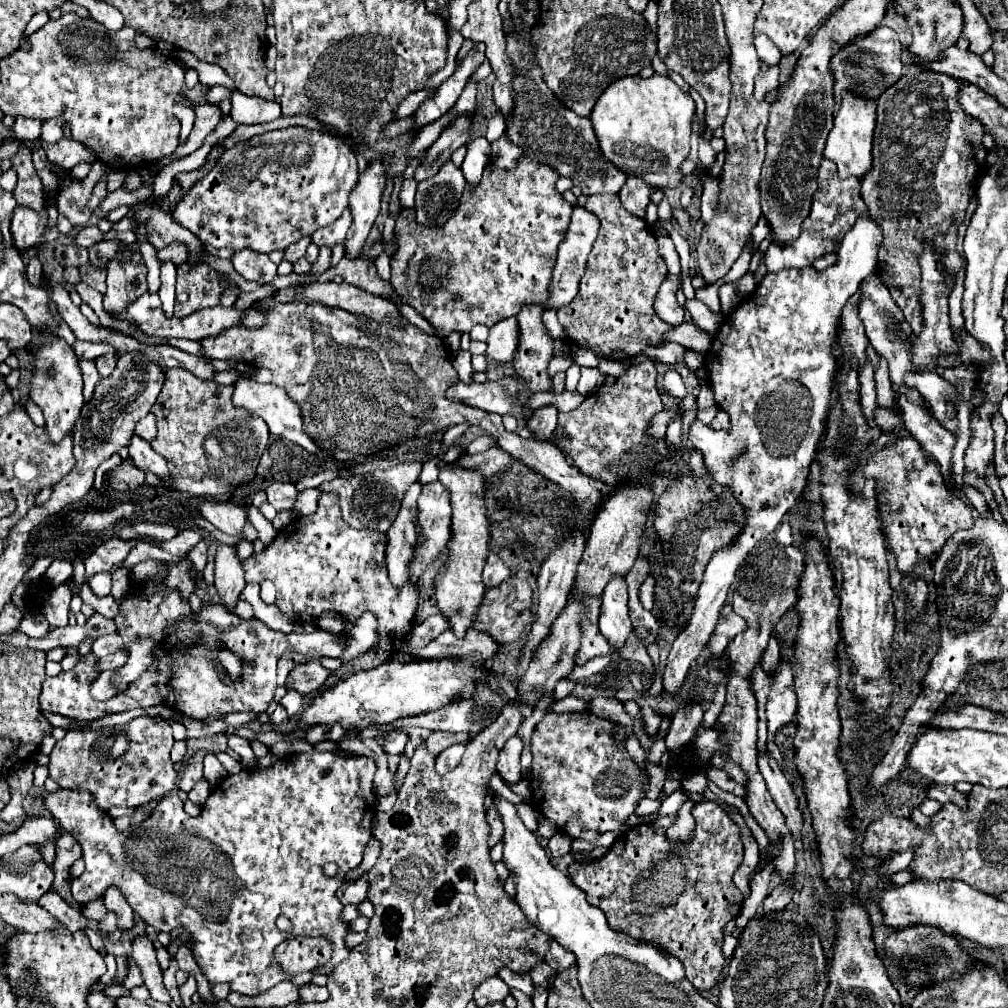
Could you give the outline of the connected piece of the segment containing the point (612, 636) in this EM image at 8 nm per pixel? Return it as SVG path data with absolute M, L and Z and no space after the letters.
M611 578L607 582L603 594L601 594L601 616L599 616L599 628L601 634L609 640L611 652L617 654L617 650L625 644L627 636L631 634L631 620L627 612L627 582L625 578Z

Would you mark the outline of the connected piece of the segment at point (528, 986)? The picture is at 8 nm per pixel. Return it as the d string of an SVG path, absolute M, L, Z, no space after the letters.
M499 970L497 976L499 976L509 988L517 988L517 990L521 990L521 992L525 992L525 994L531 996L531 992L533 992L533 982L531 982L531 978L529 978L527 974L513 974L513 970Z

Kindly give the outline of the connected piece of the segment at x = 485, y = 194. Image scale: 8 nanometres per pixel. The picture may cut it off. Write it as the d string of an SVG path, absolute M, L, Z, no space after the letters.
M529 156L519 160L517 170L505 172L491 160L485 166L481 184L473 190L465 186L459 210L449 218L443 228L419 226L415 222L415 210L403 210L395 222L397 252L391 258L391 286L403 304L417 310L427 318L439 338L451 332L471 332L475 324L493 326L509 316L517 316L523 304L545 304L549 298L549 282L555 266L555 254L559 242L571 222L571 204L555 190L559 174Z

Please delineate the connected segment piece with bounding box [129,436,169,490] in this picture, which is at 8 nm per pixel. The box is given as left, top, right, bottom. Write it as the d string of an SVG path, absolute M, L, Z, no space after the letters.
M133 436L131 444L129 444L129 456L133 460L133 464L143 470L143 472L155 472L161 482L159 488L169 490L169 478L167 478L167 462L161 458L161 454L157 454L149 442L141 440L139 436Z

